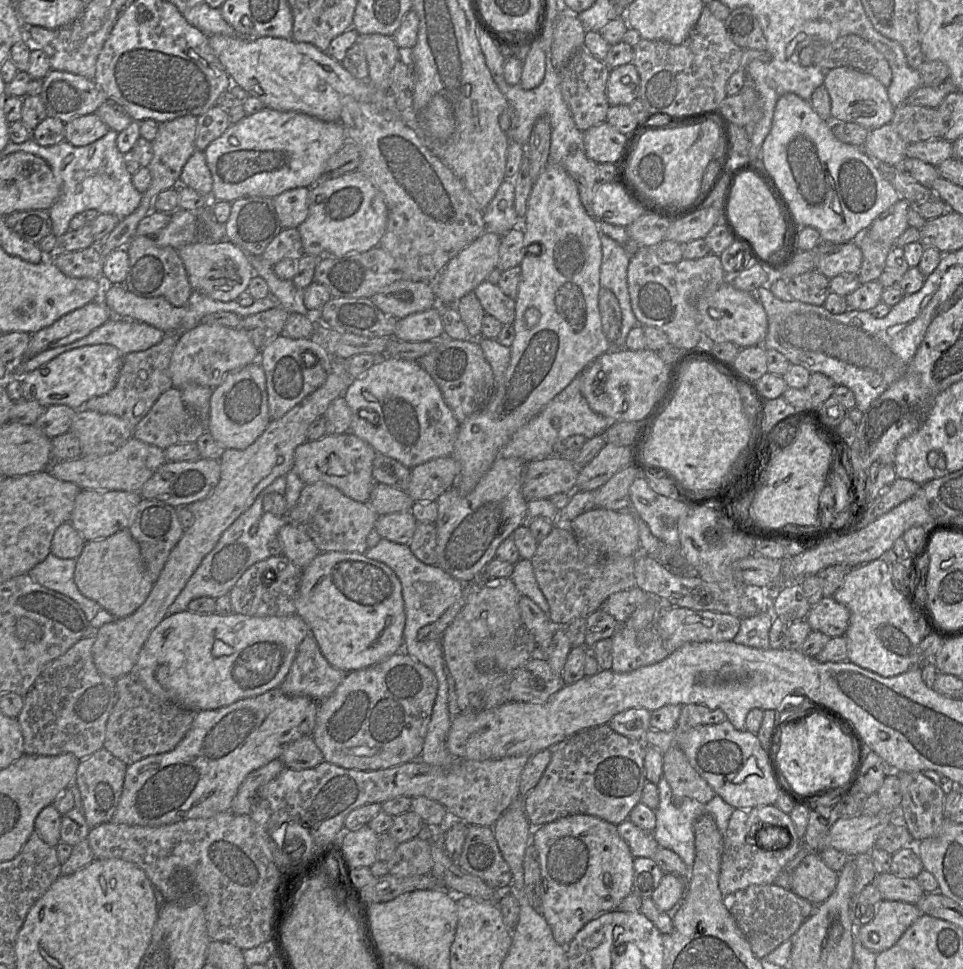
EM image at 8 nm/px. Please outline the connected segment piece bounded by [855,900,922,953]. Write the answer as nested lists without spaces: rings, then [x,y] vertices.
[[[882,900],[874,918],[856,927],[855,939],[875,953],[882,952],[892,947],[921,915],[922,912],[915,904]]]

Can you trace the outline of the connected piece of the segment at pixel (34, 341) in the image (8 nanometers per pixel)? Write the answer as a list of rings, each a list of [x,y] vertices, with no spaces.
[[[91,302],[59,318],[52,325],[31,335],[27,350],[21,360],[41,352],[71,344],[102,326],[113,317],[104,303]]]

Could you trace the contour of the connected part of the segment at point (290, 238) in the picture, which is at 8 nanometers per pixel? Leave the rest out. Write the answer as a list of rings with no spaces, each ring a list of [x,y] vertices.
[[[283,228],[267,246],[262,258],[274,266],[285,258],[299,260],[304,254],[299,230]]]

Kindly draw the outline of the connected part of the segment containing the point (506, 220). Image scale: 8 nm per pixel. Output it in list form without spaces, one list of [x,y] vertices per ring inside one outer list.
[[[504,180],[490,203],[482,210],[485,231],[504,235],[519,221],[514,208],[515,186],[513,180]]]

